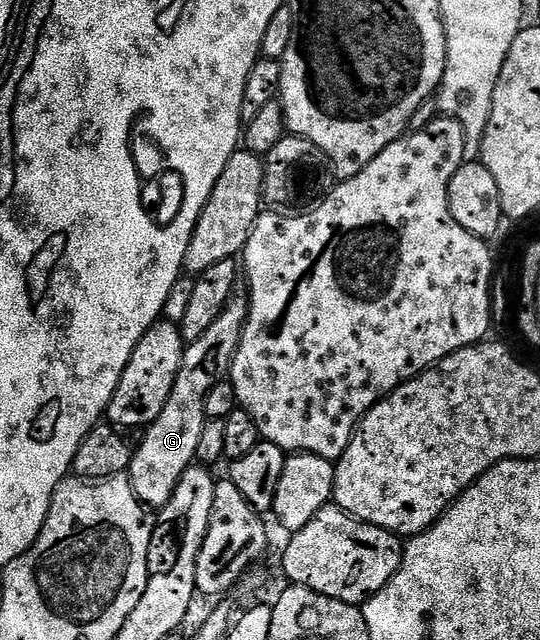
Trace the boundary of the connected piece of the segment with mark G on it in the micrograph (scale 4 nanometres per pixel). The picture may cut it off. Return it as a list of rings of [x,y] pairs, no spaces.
[[[238,281],[219,321],[199,337],[199,341],[188,344],[185,348],[185,356],[179,369],[179,377],[175,377],[175,385],[171,389],[171,397],[167,397],[167,405],[163,405],[163,413],[154,423],[144,428],[141,444],[136,444],[133,459],[129,462],[127,472],[129,483],[133,486],[133,493],[146,508],[160,509],[171,501],[176,487],[179,486],[181,478],[189,467],[194,466],[197,450],[201,447],[201,438],[205,435],[205,402],[209,399],[209,390],[217,383],[217,374],[220,373],[221,351],[236,352],[237,344],[241,342],[241,329],[249,318],[249,288],[244,282]]]

